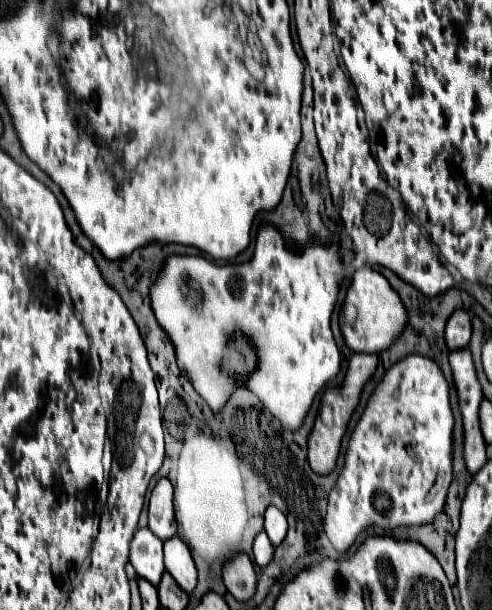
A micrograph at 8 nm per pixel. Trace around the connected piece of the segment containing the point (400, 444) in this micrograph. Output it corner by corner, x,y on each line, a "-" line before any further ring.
408,355
390,367
370,397
360,417
348,451
344,469
328,495
326,535
338,553
346,553
356,537
368,527
418,527
430,525
444,513
448,487
452,483
454,453
454,413
450,407
450,385
438,363
424,355

